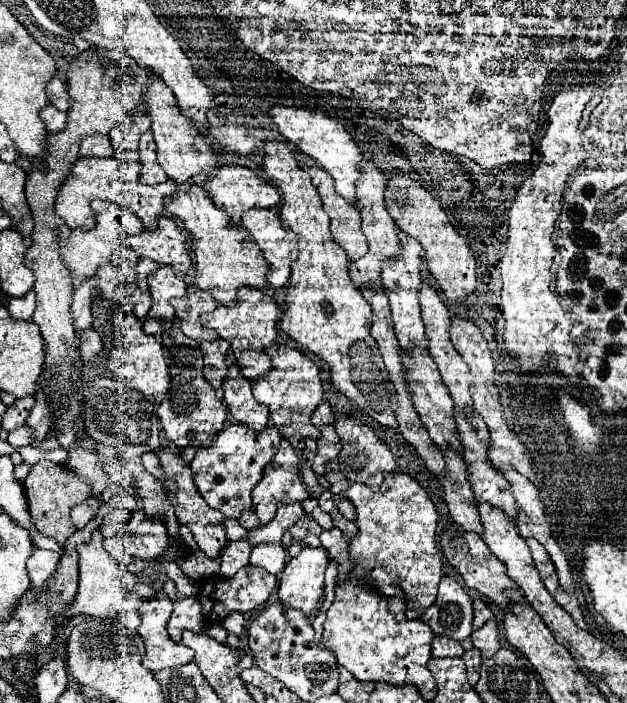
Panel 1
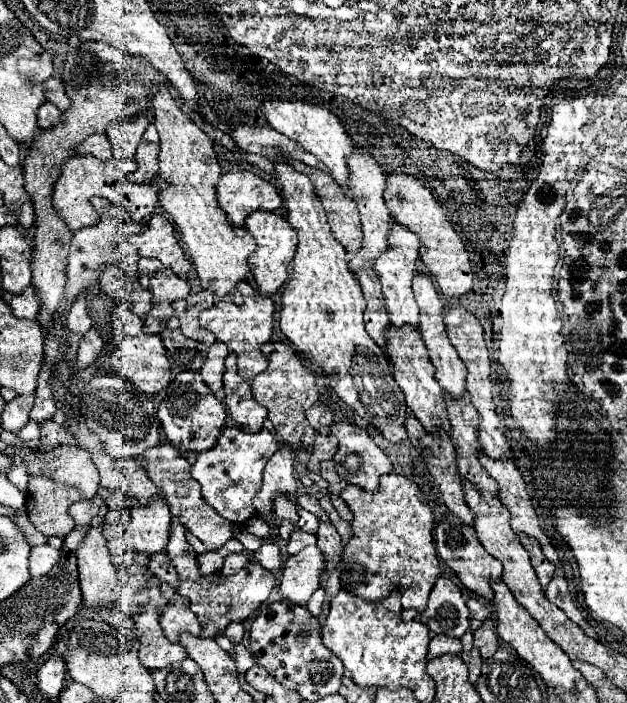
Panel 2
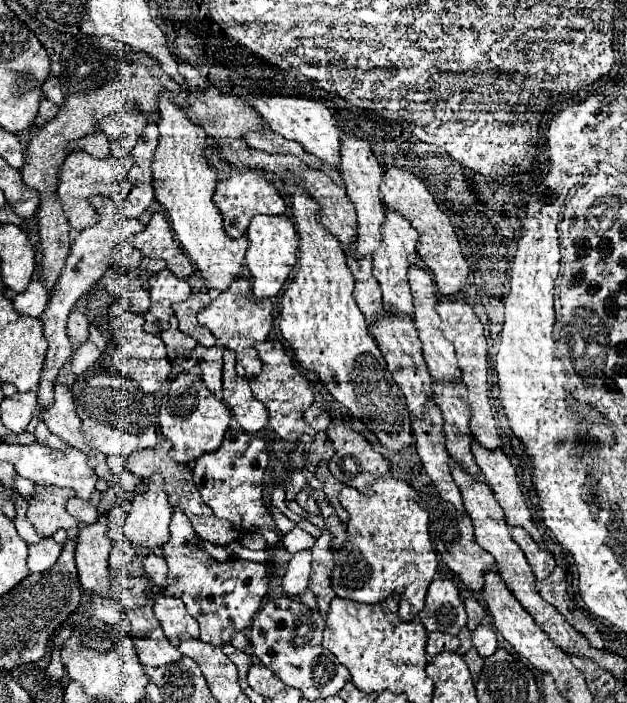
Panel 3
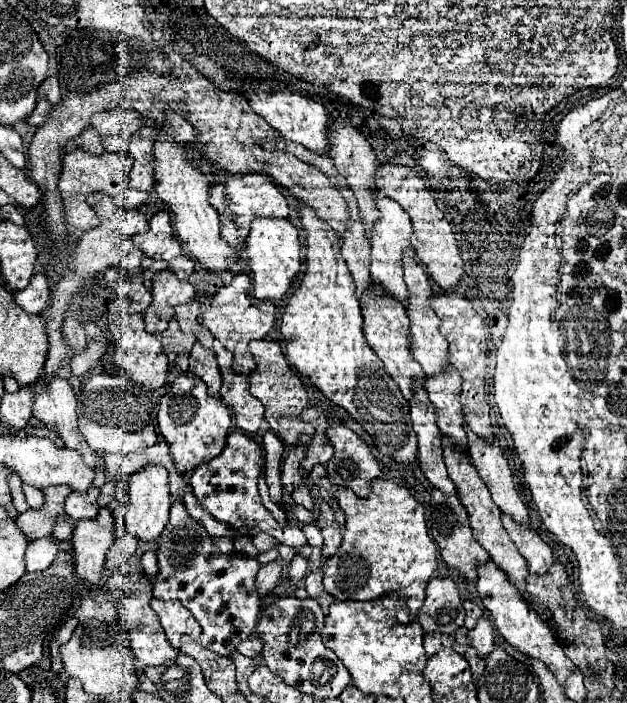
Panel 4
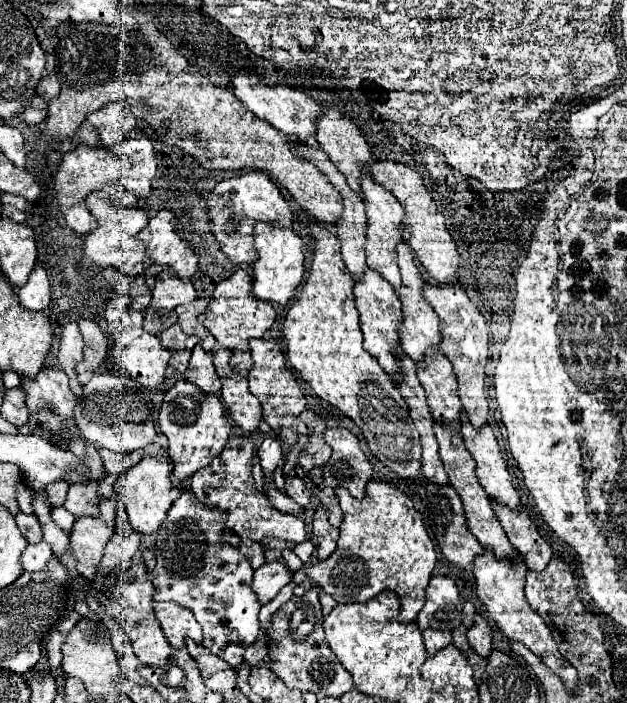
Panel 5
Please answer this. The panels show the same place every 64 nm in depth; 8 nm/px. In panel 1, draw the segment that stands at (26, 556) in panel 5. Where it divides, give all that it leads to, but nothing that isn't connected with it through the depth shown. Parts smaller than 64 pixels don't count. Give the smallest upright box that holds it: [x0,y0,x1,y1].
[28,548,60,590]

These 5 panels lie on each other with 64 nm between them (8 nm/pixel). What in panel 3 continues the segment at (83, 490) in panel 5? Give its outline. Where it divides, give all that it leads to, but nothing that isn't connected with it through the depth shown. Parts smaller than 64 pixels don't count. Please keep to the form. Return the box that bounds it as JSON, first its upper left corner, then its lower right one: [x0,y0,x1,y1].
[66,490,102,524]

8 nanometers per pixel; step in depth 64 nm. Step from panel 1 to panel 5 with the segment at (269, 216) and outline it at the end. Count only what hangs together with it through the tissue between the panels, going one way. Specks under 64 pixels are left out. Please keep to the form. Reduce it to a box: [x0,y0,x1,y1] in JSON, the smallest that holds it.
[252,224,304,304]

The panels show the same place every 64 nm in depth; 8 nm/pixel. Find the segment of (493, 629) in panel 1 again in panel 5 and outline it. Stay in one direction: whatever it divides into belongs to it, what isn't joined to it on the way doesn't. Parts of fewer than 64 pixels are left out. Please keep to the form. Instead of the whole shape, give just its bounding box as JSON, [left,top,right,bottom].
[468,614,492,656]

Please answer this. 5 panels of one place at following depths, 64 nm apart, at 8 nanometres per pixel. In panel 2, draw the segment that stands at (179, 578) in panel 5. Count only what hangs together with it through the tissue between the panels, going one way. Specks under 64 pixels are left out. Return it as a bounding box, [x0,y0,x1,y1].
[166,520,274,638]

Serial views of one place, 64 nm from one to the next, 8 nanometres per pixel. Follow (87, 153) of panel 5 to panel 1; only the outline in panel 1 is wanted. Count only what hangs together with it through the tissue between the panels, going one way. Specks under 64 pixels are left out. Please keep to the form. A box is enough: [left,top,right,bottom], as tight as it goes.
[56,158,164,230]

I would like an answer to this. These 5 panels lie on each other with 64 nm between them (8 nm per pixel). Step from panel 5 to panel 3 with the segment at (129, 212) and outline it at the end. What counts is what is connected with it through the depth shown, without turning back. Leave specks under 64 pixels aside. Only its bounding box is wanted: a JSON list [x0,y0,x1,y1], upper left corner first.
[38,196,148,408]

